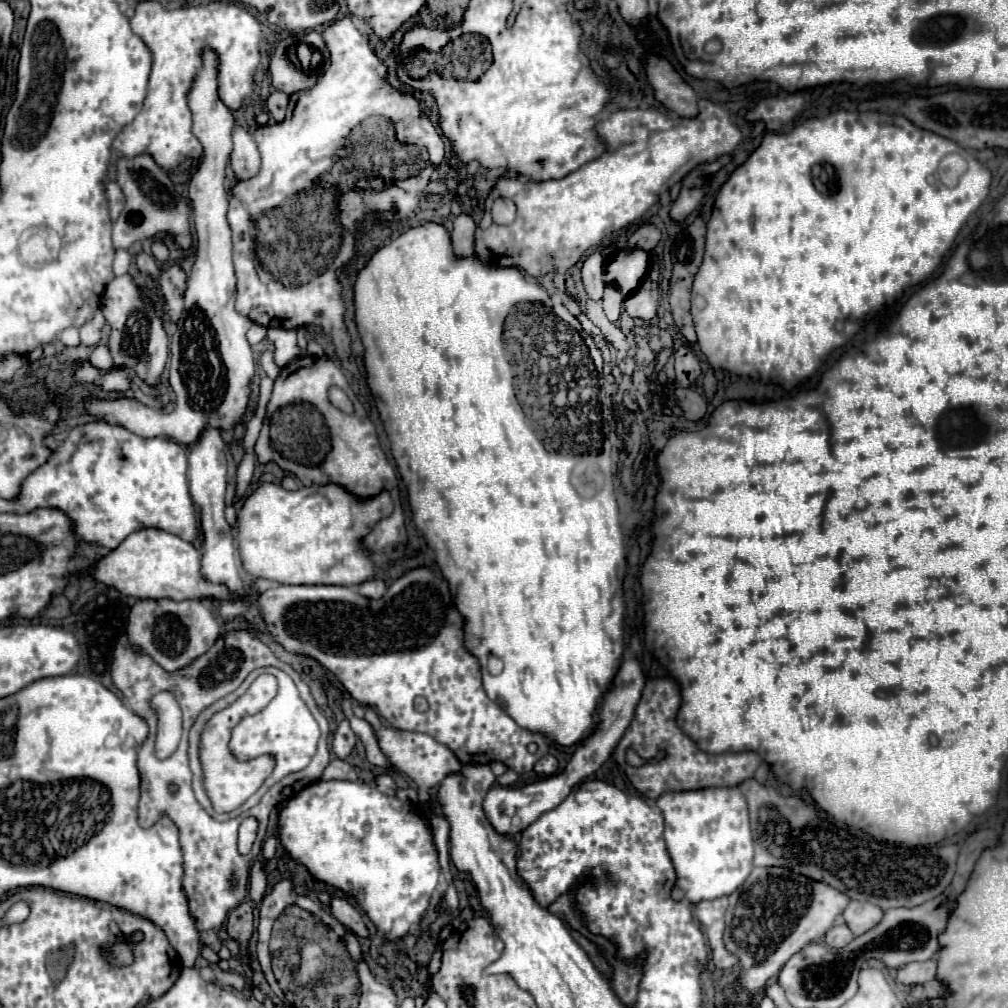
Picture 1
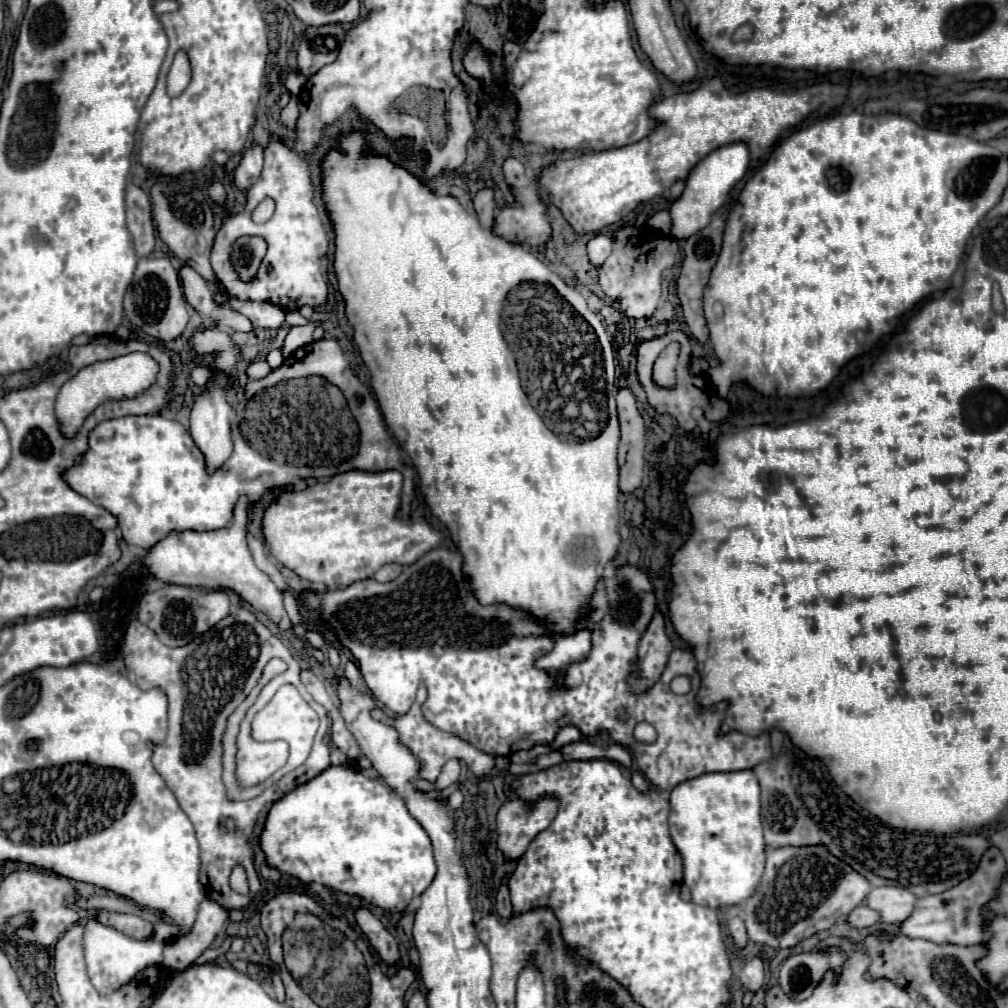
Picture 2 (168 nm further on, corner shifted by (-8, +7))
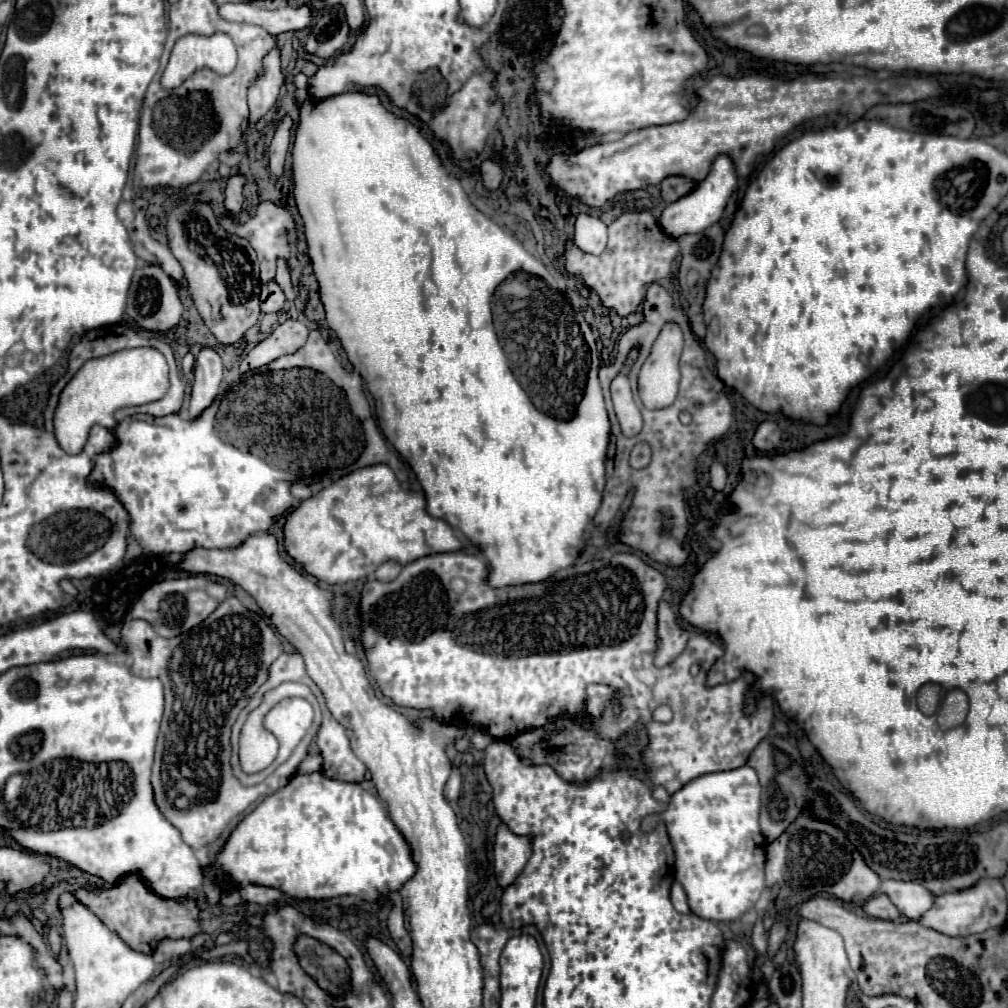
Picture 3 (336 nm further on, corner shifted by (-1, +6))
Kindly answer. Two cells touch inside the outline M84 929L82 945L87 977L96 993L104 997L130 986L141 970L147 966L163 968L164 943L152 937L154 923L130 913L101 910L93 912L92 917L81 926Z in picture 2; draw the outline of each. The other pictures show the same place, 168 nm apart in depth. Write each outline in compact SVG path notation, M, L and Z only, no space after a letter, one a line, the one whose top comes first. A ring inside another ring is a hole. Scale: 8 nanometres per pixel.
M101 910L93 912L92 917L101 924L112 926L120 933L139 941L148 940L154 931L153 922L130 913Z
M90 917L81 928L84 929L82 945L87 977L96 993L104 997L123 989L125 985L130 986L134 977L147 966L163 968L164 943L157 942L153 937L146 941L135 940L112 926L101 924L93 917Z

